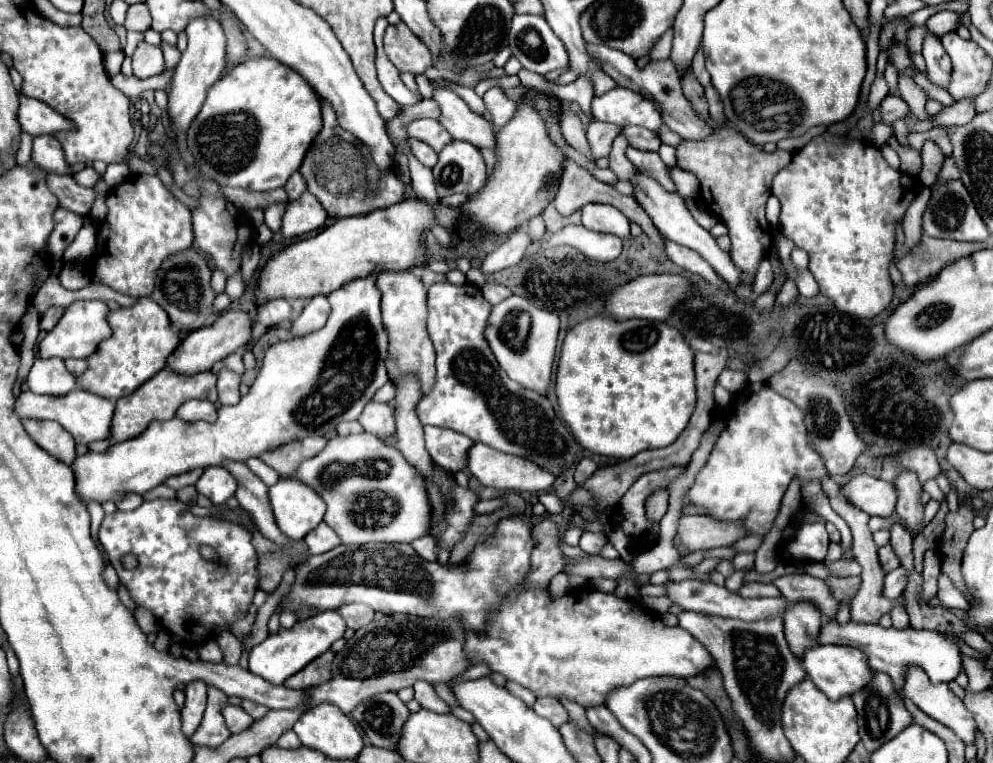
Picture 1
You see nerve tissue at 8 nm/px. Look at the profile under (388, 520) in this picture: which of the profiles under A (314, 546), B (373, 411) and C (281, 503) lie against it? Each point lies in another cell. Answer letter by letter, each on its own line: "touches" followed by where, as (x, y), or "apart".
A: touches (332, 530)
B: touches (373, 434)
C: touches (315, 492)

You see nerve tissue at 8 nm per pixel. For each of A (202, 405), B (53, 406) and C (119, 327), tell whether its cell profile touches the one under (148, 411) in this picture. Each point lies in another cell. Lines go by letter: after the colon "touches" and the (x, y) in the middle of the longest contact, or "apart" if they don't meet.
A: touches (194, 398)
B: touches (111, 419)
C: touches (140, 384)

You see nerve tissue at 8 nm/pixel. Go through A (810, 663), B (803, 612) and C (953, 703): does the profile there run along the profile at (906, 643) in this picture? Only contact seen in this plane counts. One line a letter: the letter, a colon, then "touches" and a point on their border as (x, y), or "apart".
A: touches (852, 647)
B: touches (819, 632)
C: touches (925, 672)

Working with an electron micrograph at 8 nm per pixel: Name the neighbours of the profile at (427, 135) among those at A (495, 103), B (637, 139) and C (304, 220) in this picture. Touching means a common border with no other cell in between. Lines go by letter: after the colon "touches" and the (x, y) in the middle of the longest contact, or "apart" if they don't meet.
A: apart
B: apart
C: apart

